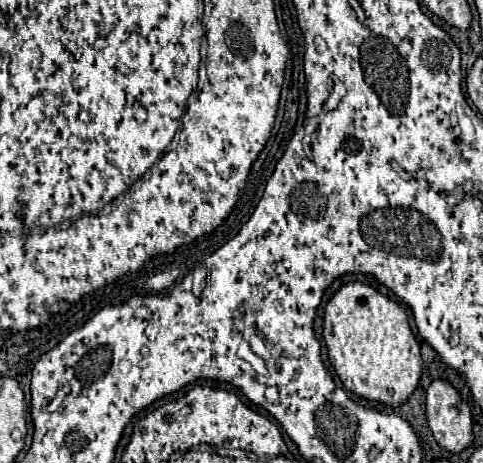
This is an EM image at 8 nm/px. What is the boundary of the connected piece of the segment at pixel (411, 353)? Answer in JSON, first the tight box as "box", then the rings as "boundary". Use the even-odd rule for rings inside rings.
{"box":[324,283,420,407],"boundary":[[[348,283],[328,301],[324,341],[336,375],[348,391],[362,399],[398,407],[420,383],[420,345],[412,335],[406,311],[366,283]]]}

